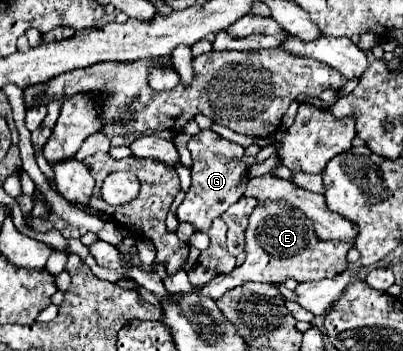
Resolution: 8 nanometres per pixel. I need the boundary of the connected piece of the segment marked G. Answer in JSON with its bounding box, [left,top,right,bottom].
[176,129,248,231]

